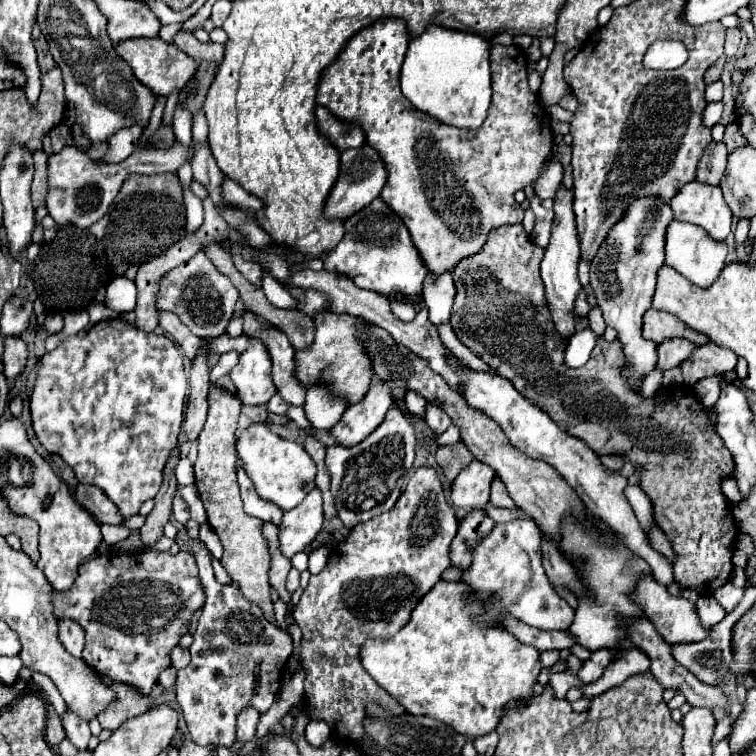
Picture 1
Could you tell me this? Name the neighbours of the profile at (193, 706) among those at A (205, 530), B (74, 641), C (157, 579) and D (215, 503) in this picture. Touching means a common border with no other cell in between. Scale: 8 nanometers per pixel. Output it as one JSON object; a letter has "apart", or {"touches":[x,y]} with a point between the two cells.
{"A":{"touches":[207,549]},"B":"apart","C":{"touches":[199,580]},"D":{"touches":[257,605]}}

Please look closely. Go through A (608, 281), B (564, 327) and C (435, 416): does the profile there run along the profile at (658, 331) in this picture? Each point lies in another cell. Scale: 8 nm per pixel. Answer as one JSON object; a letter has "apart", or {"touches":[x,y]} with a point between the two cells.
{"A":{"touches":[641,328]},"B":"apart","C":"apart"}

